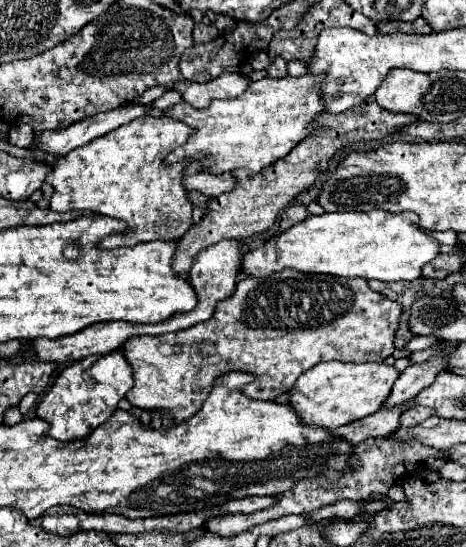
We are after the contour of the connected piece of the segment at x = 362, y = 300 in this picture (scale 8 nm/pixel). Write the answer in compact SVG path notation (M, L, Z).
M282 271L280 275L272 275L272 279L242 279L238 285L236 285L236 291L232 293L232 297L228 299L222 299L216 309L214 309L214 315L212 319L204 321L204 323L198 323L194 327L188 327L184 331L176 331L176 333L168 333L168 335L158 335L158 337L148 337L148 335L140 335L140 337L130 337L124 345L122 345L122 355L126 357L126 361L130 363L132 367L132 373L134 373L134 387L128 391L128 401L132 407L138 407L138 409L148 409L150 413L158 413L162 409L170 411L172 413L172 419L176 423L180 421L186 421L190 419L192 415L196 415L202 407L202 403L206 401L206 397L210 395L212 391L212 385L214 385L214 379L224 375L224 373L230 373L230 371L246 371L246 373L252 373L254 375L254 381L250 385L246 385L246 395L250 399L262 399L262 401L270 401L270 399L276 399L278 395L286 393L288 387L292 387L292 383L304 373L308 371L310 367L314 367L316 363L322 363L322 361L352 361L352 363L382 363L386 357L392 355L394 351L394 345L392 345L392 339L394 339L394 333L398 329L398 319L400 319L400 313L402 313L402 307L400 303L396 301L390 301L386 299L384 295L372 291L366 283L366 279L332 279L332 275L300 275L298 271Z

